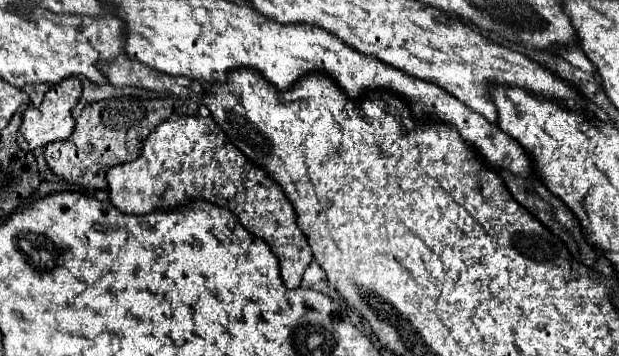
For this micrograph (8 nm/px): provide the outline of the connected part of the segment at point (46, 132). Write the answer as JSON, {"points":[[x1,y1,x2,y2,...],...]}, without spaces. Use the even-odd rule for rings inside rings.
{"points":[[70,76,70,78,62,80,60,84,54,84,46,92,40,108,34,108,34,106,26,108,24,122,22,122,20,132,18,132,20,148,26,150,26,152,32,152,36,148,44,148,50,142,58,142,58,140,70,138,70,134,74,130,74,118,70,114,70,108,80,100,80,96,82,96,82,84,80,84,80,80,76,76]]}

